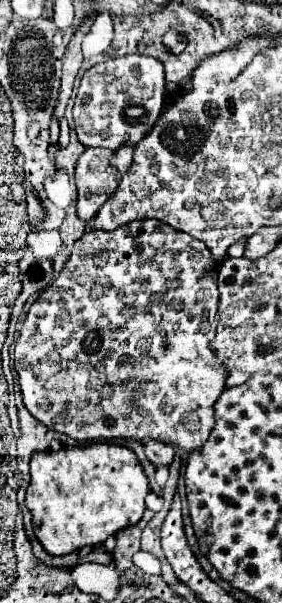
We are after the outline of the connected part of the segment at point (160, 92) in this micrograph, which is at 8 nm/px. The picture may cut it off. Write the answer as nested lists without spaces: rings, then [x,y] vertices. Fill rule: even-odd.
[[[125,55],[93,65],[83,75],[75,107],[75,131],[85,147],[117,151],[123,145],[137,145],[159,119],[165,99],[165,71],[159,61],[145,55]]]

